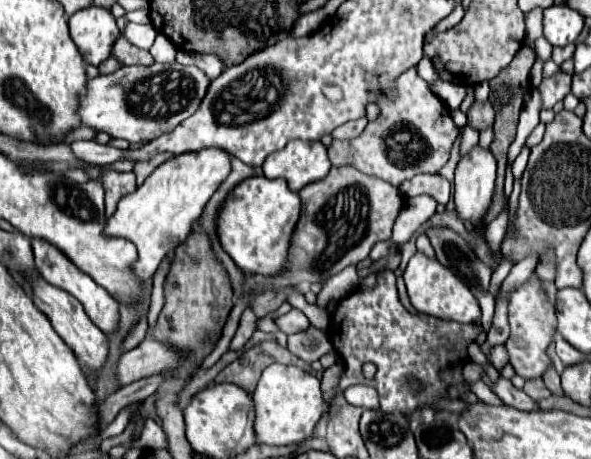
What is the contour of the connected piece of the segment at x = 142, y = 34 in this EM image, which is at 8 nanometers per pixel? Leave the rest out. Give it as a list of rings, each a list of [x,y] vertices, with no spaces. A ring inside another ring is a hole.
[[[128,23],[124,33],[122,33],[130,43],[134,43],[140,49],[150,49],[158,31],[148,23],[148,25],[138,25],[138,23]]]

